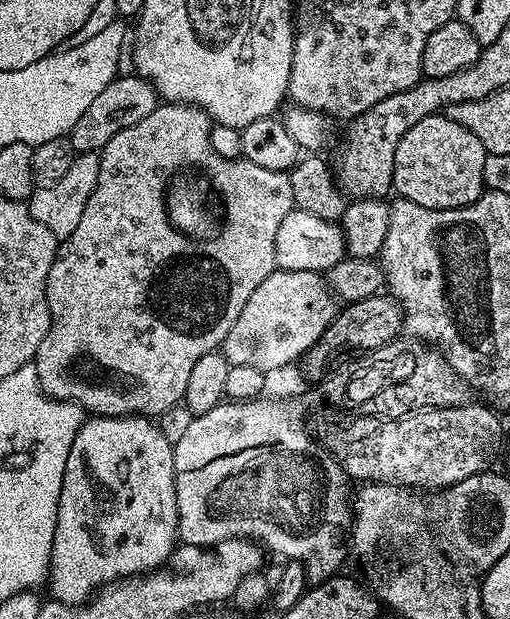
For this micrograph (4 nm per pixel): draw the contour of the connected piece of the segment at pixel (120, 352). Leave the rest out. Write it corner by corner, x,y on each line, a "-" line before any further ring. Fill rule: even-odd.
167,102
156,106
153,112
149,112
149,116
145,116
145,120
137,120
137,124
129,124
129,128
125,128
121,132
117,132
117,136
113,136
113,140
109,140
109,144
105,144
102,150
98,151
101,160
101,172
97,180
97,188
93,188
93,196
89,196
89,204
85,204
85,213
81,216
81,220
77,224
77,228
73,228
73,232
62,239
61,245
56,249
55,259
49,268
49,276
47,277
47,303
49,304
49,312
51,313
51,327
45,336
45,340
41,340
41,348
36,352
33,359
35,371
39,376
39,383
45,394
51,398
56,398
59,402
75,402
78,406
83,407
84,411
91,416
102,416
104,418
126,418
128,416
161,416
170,406
178,406
183,402
183,393
189,384
189,376
193,372
193,364
197,364
197,360
201,360
201,356
218,351
222,347
225,336
229,336
229,328
233,328
237,316
241,316
241,308
245,308
249,296
253,296
253,288
257,288
257,284
261,284
261,280
265,280
265,276
269,276
277,269
275,265
275,237
277,236
277,228
281,228
281,220
285,220
285,216
289,216
289,212
296,209
293,200
293,184
288,171
273,172
273,168
260,168
257,164
247,161
246,158
240,156
237,158
226,158
225,156
217,156
217,152
213,148
213,140
211,139
212,128
211,115
204,112
200,106
188,106
185,102
-
143,168
175,168
173,172
167,174
165,182
163,182
163,194
161,194
161,202
163,202
163,216
165,216
165,224
169,226
177,226
187,230
193,238
195,244
203,246
203,252
197,254
177,254
177,252
155,252
155,236
151,238
151,234
141,234
141,230
137,226
131,226
131,214
133,214
133,184
135,190
139,190
139,186
143,188

